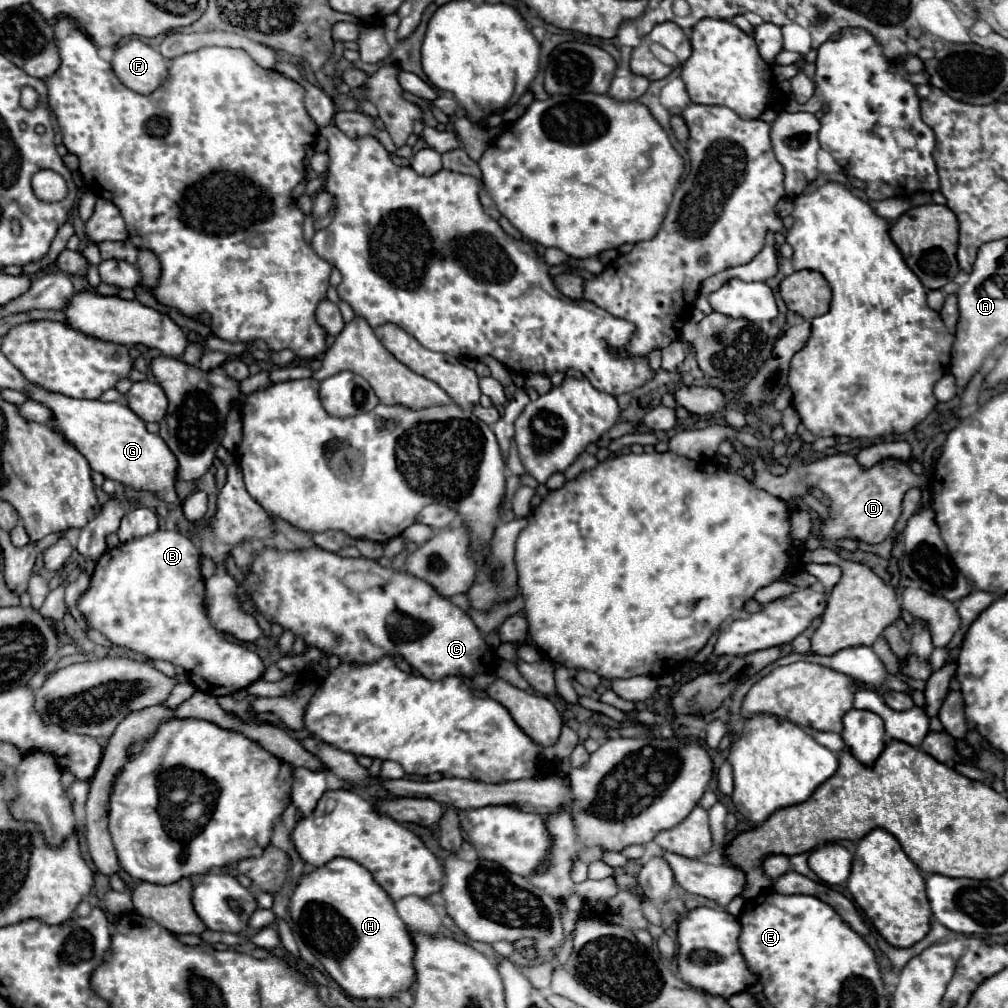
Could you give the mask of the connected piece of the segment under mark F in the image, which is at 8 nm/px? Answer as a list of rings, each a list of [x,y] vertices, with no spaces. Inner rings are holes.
[[[132,38],[118,46],[110,62],[120,82],[138,94],[154,92],[156,86],[160,86],[160,82],[168,76],[166,58],[140,38]]]

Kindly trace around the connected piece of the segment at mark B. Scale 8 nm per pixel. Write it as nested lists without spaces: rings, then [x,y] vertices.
[[[156,530],[156,534],[118,544],[98,560],[90,588],[86,590],[82,600],[78,600],[78,610],[88,618],[90,626],[102,632],[112,644],[144,654],[150,660],[166,660],[174,666],[182,666],[198,690],[212,696],[226,696],[262,678],[264,664],[256,652],[238,642],[226,640],[224,632],[216,630],[210,624],[204,604],[200,560],[200,550],[188,536],[168,530]]]

